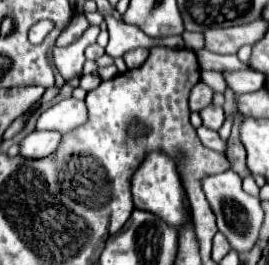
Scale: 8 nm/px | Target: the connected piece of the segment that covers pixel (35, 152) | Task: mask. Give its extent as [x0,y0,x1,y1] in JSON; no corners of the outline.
[20,130,60,158]

